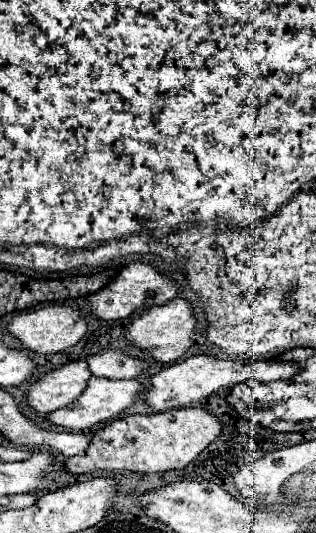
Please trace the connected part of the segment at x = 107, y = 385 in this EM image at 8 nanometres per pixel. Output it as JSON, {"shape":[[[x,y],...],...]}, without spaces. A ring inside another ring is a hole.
{"shape":[[[92,376],[88,380],[88,388],[84,390],[84,394],[76,402],[68,404],[66,408],[60,408],[60,410],[48,414],[48,420],[58,424],[58,426],[64,426],[64,428],[70,428],[74,432],[80,432],[80,430],[92,428],[96,424],[114,420],[120,412],[124,412],[126,408],[130,408],[138,400],[140,392],[142,392],[142,384],[138,380],[110,380],[110,378]]]}

